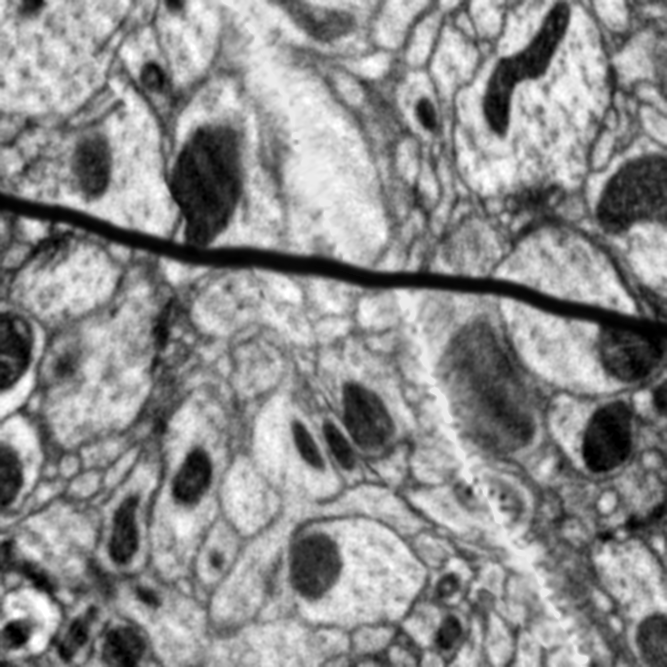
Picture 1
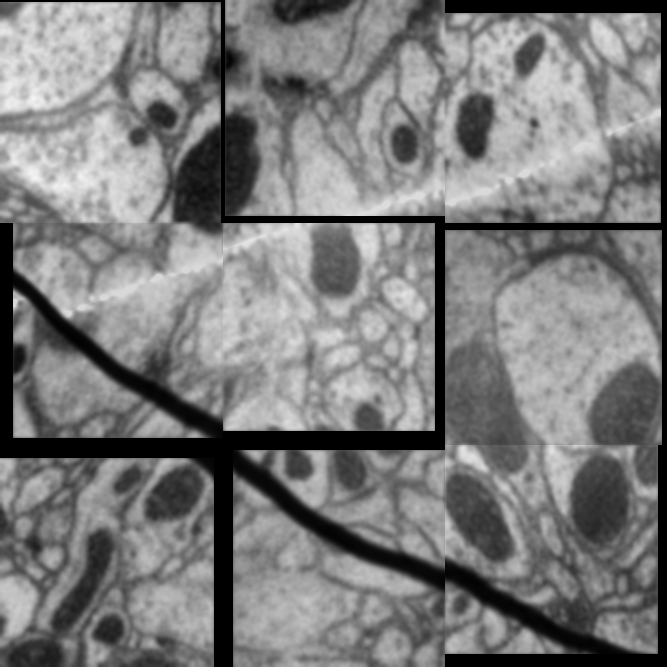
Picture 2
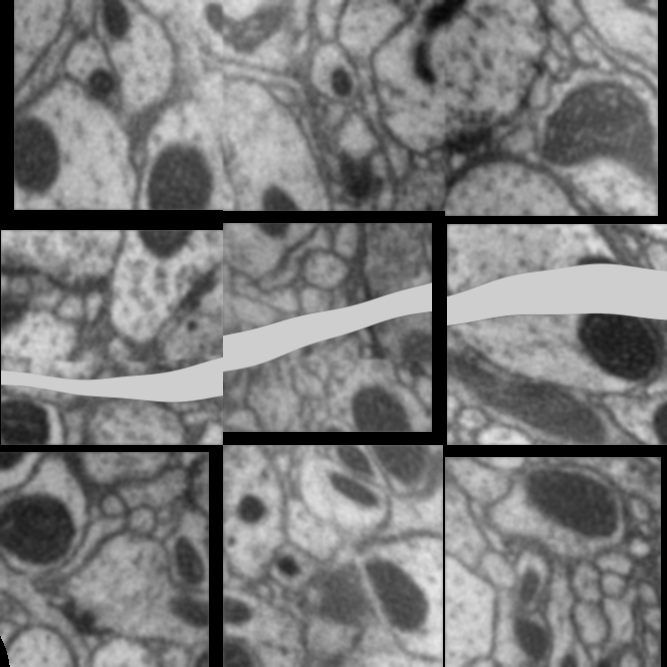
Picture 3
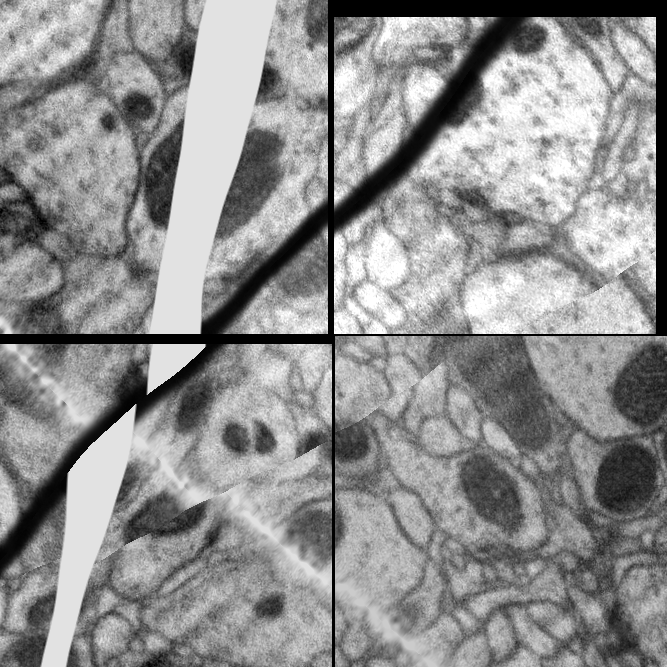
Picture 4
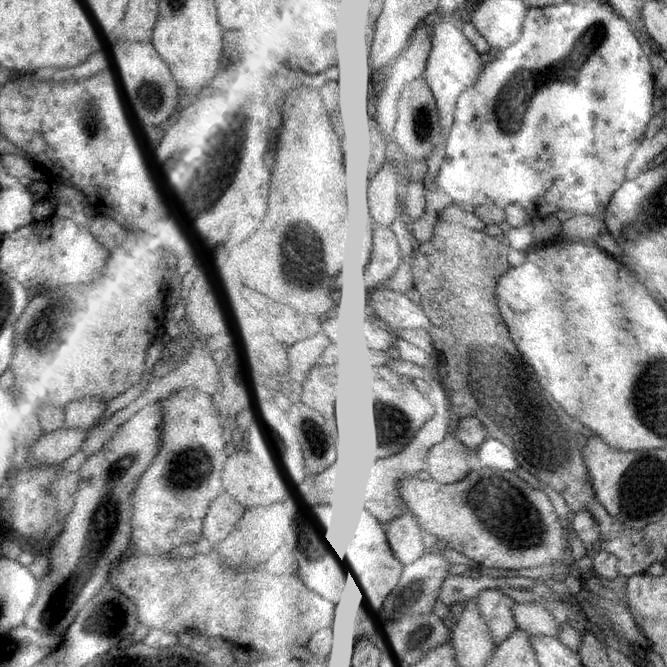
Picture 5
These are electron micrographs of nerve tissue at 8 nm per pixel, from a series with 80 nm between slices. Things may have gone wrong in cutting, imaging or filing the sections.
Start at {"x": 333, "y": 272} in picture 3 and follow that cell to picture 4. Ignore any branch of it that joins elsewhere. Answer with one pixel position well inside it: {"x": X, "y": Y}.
{"x": 382, "y": 304}

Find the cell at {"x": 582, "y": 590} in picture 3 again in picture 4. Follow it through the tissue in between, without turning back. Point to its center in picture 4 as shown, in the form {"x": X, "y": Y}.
{"x": 501, "y": 637}

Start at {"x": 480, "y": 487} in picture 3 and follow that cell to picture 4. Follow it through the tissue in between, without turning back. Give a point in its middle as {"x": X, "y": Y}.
{"x": 438, "y": 436}

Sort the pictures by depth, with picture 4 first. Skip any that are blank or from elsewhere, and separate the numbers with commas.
4, 2, 5, 1, 3

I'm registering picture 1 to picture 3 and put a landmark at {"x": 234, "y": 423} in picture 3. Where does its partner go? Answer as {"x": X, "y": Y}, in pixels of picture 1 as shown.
{"x": 215, "y": 368}

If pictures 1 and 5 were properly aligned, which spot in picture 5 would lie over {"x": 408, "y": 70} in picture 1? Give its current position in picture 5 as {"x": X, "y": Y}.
{"x": 408, "y": 76}

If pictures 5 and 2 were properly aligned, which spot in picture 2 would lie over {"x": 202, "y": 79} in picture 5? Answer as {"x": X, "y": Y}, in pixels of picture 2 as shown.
{"x": 204, "y": 86}

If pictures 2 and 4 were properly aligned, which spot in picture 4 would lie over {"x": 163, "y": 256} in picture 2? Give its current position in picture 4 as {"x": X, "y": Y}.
{"x": 128, "y": 259}

